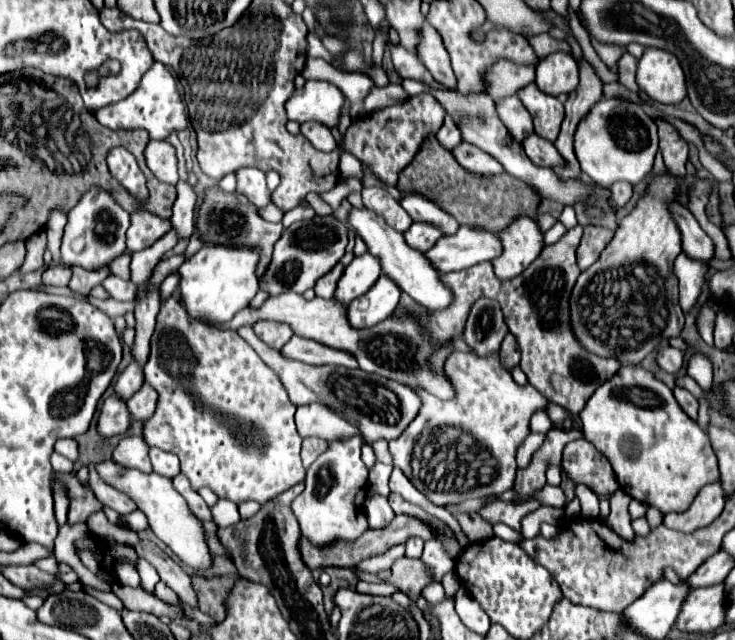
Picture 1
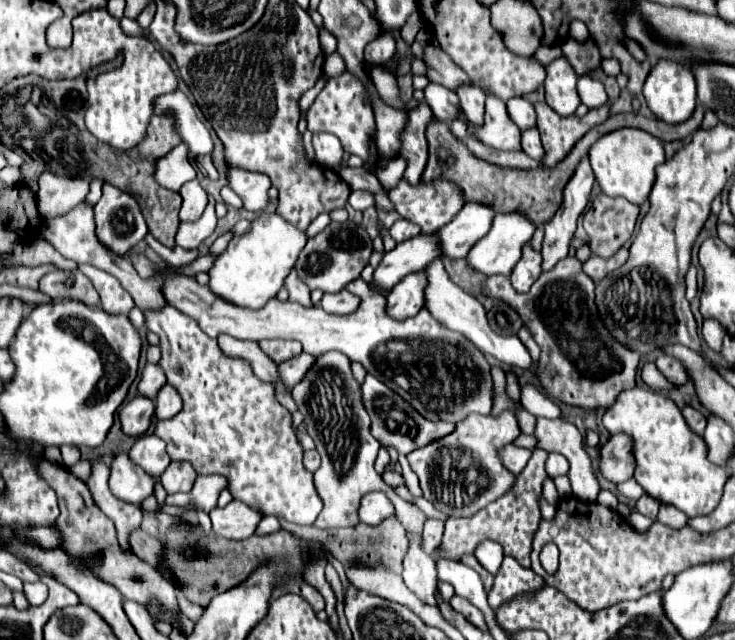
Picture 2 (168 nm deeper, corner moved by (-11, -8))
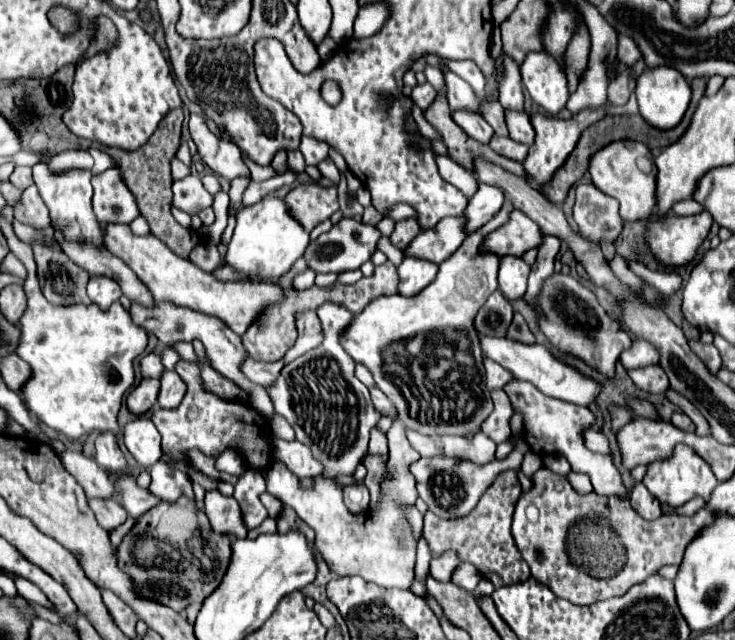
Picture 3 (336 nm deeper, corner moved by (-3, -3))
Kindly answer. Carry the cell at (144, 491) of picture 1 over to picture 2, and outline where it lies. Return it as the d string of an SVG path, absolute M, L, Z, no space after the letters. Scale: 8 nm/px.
M115 454L111 464L109 488L117 498L141 504L147 496L153 494L153 484L155 478L143 472L143 468L139 468L137 464L133 464L129 454Z

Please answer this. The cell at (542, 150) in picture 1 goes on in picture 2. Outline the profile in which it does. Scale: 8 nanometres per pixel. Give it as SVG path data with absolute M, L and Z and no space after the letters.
M529 128L529 130L521 132L521 148L523 148L525 154L529 154L537 162L541 162L543 146L541 146L541 138L539 138L539 130L537 128Z

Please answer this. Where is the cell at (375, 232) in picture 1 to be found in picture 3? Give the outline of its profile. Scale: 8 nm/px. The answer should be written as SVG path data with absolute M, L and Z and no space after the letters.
M479 335L481 341L481 349L483 355L493 359L495 363L503 365L507 371L511 371L515 375L515 379L523 379L533 383L535 387L539 387L545 395L563 399L563 401L571 401L571 403L579 403L579 405L591 405L599 393L599 385L591 379L591 377L583 377L581 373L577 373L575 369L559 363L545 345L525 345L507 337L489 337L489 335Z

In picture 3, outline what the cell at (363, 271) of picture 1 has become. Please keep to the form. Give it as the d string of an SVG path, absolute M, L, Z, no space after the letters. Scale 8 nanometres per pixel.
M445 217L433 229L421 231L405 249L405 257L427 259L435 265L443 263L467 237L463 231L463 217Z

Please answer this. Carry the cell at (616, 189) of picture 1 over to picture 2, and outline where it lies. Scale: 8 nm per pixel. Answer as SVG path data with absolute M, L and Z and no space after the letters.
M599 194L591 200L589 212L583 214L583 228L589 236L591 254L611 258L617 248L633 236L639 208L625 198L609 198Z

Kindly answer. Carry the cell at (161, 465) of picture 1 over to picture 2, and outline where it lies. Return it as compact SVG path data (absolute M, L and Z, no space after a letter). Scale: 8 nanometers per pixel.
M171 462L169 468L159 476L163 488L169 494L189 492L195 484L195 478L197 478L197 472L187 462Z

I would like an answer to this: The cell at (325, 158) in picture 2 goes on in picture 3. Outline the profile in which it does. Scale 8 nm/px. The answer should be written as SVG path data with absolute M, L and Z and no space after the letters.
M305 135L301 137L299 149L301 149L307 165L319 165L329 153L329 145L327 143L323 143L319 139L313 139L313 137L305 137Z

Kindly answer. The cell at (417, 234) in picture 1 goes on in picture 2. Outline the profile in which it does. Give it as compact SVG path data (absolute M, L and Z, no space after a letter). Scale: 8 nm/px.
M467 202L465 208L461 208L461 212L455 216L455 220L451 220L447 226L435 232L441 240L445 256L449 258L467 256L469 248L491 230L493 218L495 210L491 206Z

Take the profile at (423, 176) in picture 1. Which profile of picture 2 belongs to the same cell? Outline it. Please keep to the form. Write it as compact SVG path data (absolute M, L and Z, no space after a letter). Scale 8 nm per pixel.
M697 104L693 116L683 122L683 124L665 124L661 120L655 118L643 118L637 112L629 112L629 114L615 114L609 116L603 124L591 128L571 150L571 154L559 162L555 168L535 168L535 170L517 170L517 168L503 168L497 164L489 164L485 160L479 160L475 156L471 156L471 152L467 150L467 146L461 140L455 140L455 136L451 136L449 124L441 122L437 118L431 120L431 126L427 126L427 142L429 142L429 162L427 168L423 172L423 180L431 182L439 176L451 178L453 182L457 182L463 192L465 192L465 200L467 202L481 202L481 204L489 204L495 208L495 212L523 212L527 218L531 218L537 226L541 226L543 222L551 220L555 216L555 212L559 210L561 202L563 202L563 188L567 184L567 180L571 180L571 172L575 172L575 164L579 164L579 160L583 156L587 156L591 144L595 144L595 140L599 140L601 136L605 136L607 132L613 132L615 128L639 128L645 130L653 136L657 136L661 142L675 142L675 140L685 140L687 136L691 136L703 122L705 116L705 104Z

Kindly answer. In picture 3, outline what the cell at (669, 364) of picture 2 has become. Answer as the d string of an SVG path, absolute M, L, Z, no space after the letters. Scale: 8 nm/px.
M647 365L643 369L629 371L629 377L635 381L635 385L647 393L665 393L669 389L669 379L661 365Z

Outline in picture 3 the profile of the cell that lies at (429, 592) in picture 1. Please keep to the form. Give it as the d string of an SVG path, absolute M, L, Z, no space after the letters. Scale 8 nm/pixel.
M445 553L443 557L431 561L431 577L441 583L447 583L457 565L459 565L459 559L455 557L455 553Z

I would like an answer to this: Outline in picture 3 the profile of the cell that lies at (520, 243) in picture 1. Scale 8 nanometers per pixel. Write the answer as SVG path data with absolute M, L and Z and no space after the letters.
M503 255L501 263L499 263L499 289L501 293L513 301L513 299L521 299L525 295L527 289L527 277L529 277L529 265L515 255Z

